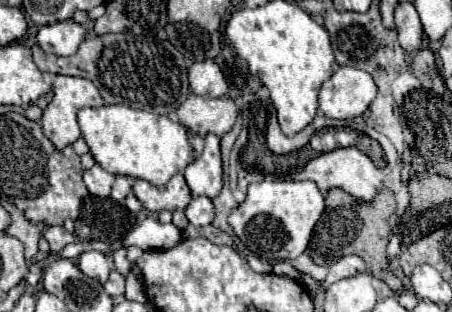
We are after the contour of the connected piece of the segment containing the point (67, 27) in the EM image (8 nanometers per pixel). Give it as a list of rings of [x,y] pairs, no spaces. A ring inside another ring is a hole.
[[[64,20],[42,26],[36,34],[36,44],[48,54],[72,56],[80,46],[80,42],[84,40],[84,36],[86,36],[86,26],[76,24],[74,20]]]

